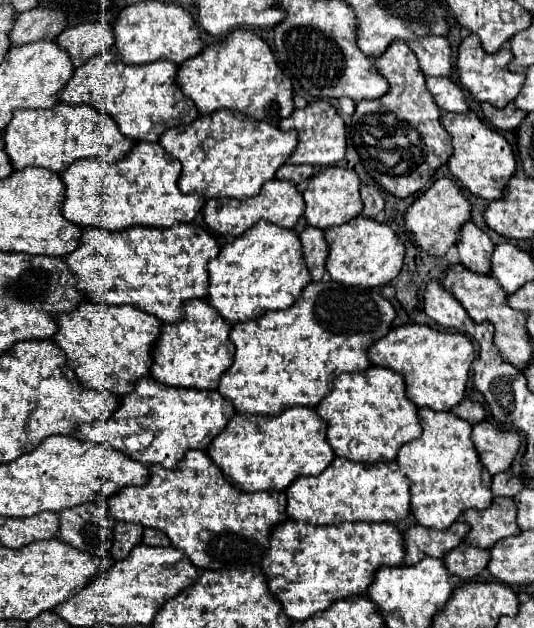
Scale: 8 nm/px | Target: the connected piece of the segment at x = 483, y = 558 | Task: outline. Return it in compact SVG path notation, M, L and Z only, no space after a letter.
M462 544L462 546L454 548L450 554L446 554L444 562L452 574L456 574L464 580L470 580L486 570L486 566L490 562L490 554L488 554L488 550Z

